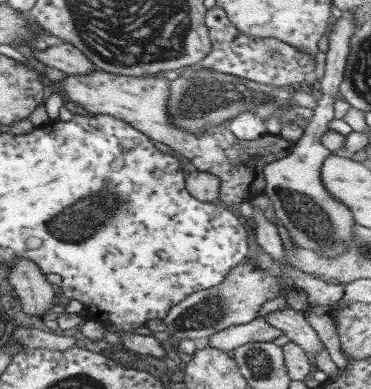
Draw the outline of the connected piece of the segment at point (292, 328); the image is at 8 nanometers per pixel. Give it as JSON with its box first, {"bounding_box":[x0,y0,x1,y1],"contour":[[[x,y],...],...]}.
{"bounding_box":[264,304,324,355],"contour":[[[288,304],[283,309],[266,313],[264,318],[269,325],[280,329],[287,339],[301,347],[303,352],[315,355],[324,348],[304,316]]]}

